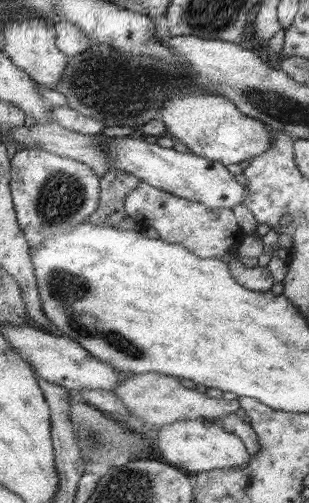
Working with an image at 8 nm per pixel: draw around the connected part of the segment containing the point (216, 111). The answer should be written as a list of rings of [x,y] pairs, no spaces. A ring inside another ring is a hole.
[[[198,87],[179,90],[159,112],[166,134],[185,145],[191,154],[223,165],[235,164],[270,149],[271,129],[262,121],[243,115],[223,96],[199,92]]]

